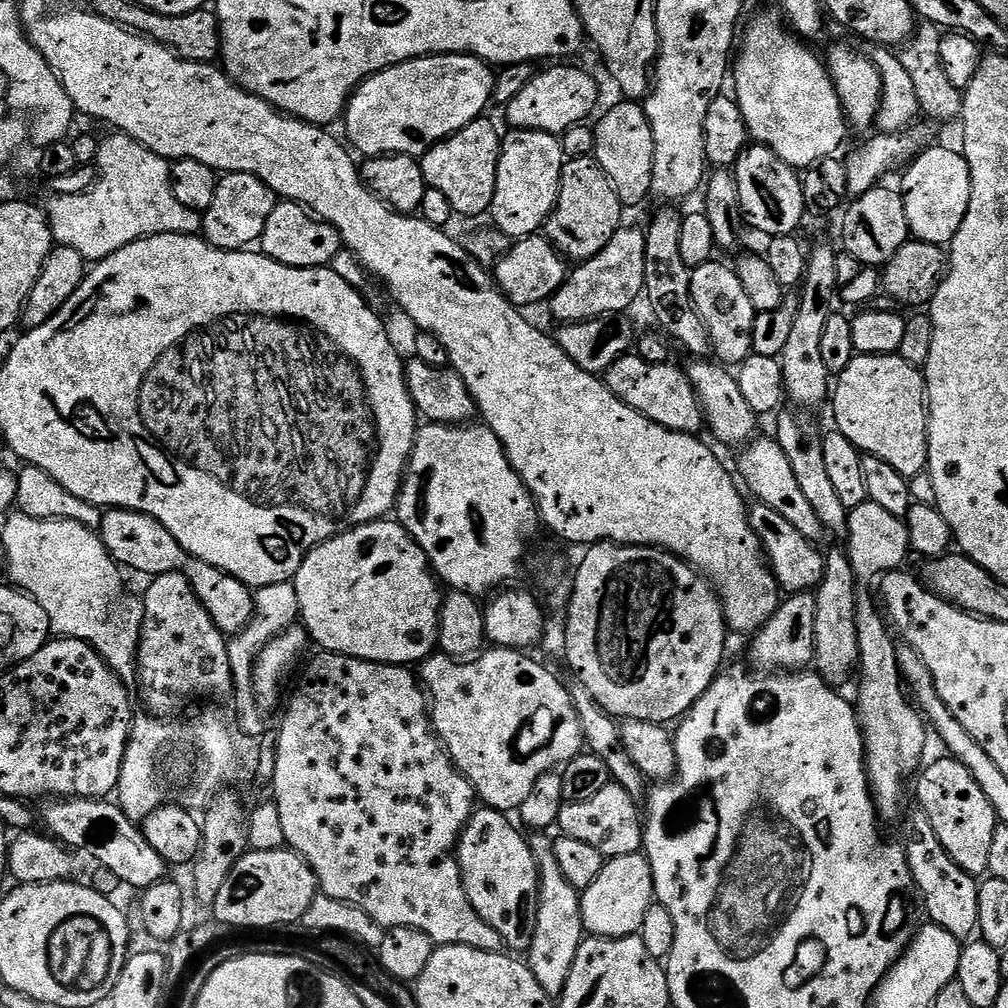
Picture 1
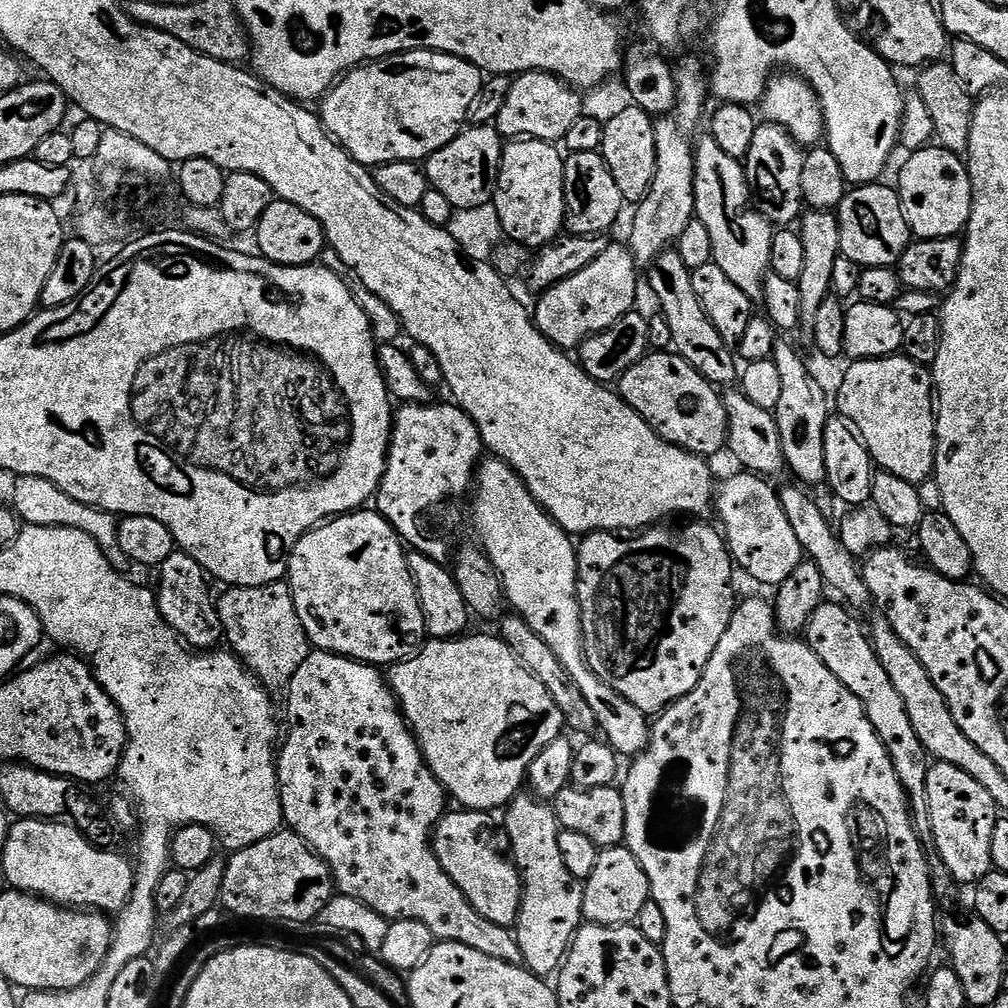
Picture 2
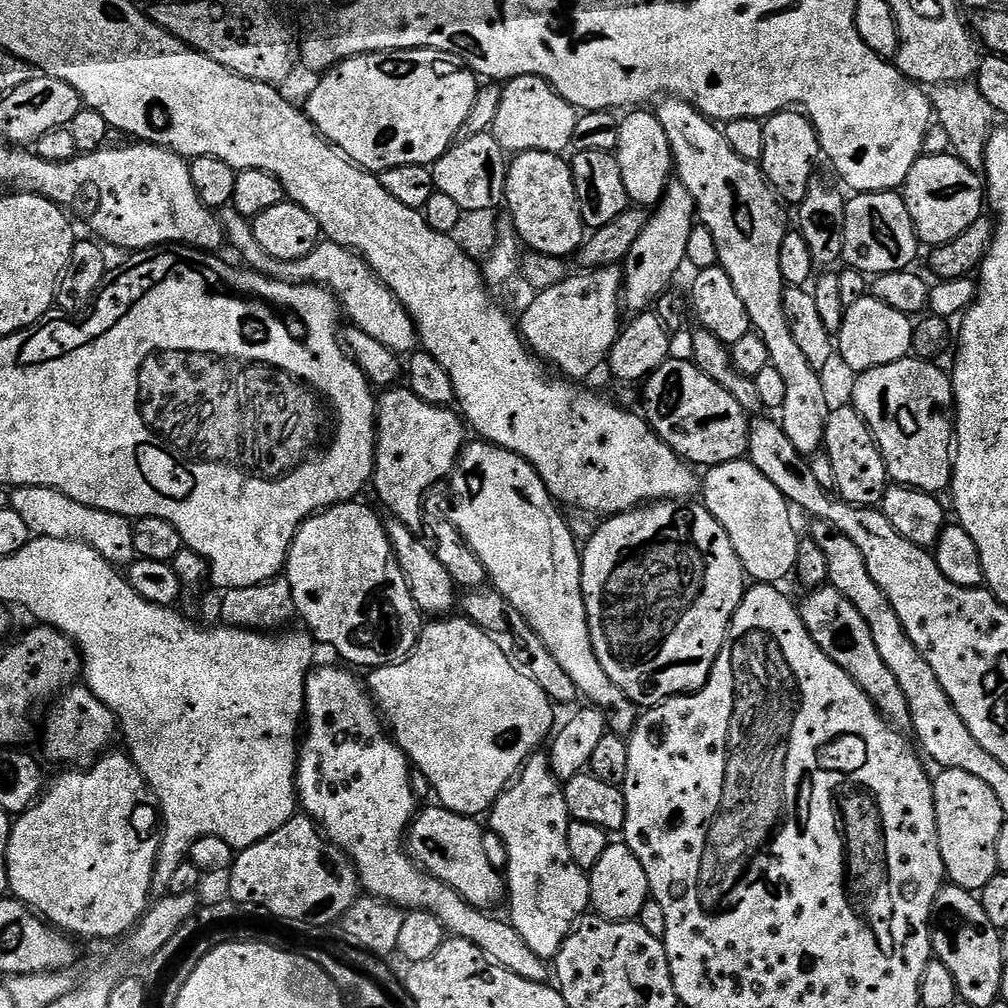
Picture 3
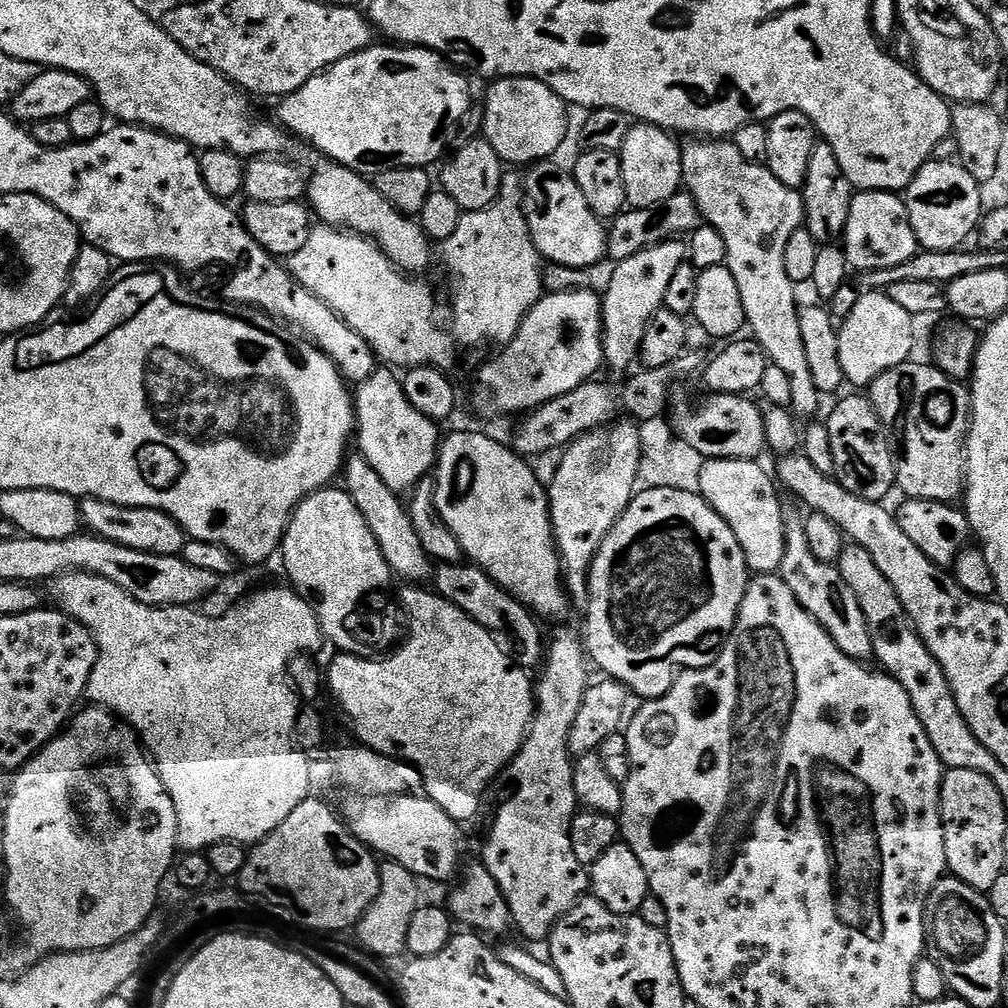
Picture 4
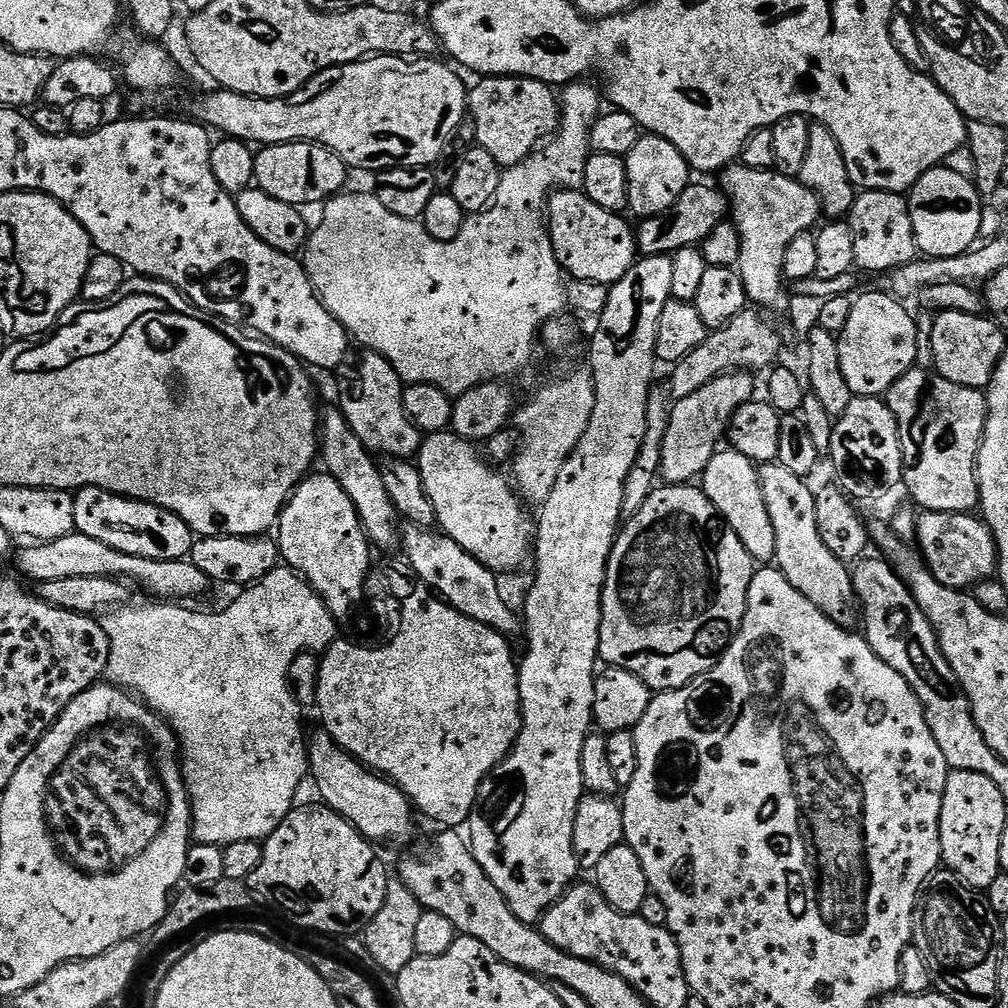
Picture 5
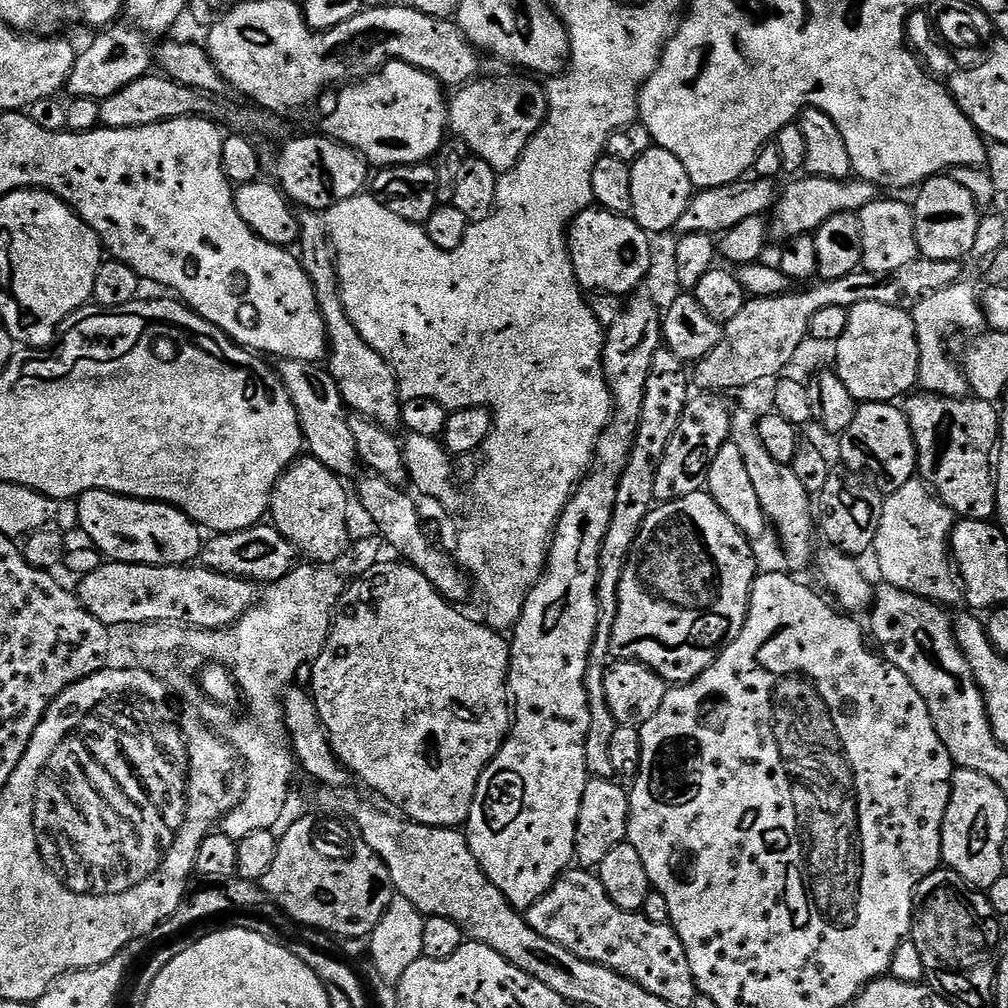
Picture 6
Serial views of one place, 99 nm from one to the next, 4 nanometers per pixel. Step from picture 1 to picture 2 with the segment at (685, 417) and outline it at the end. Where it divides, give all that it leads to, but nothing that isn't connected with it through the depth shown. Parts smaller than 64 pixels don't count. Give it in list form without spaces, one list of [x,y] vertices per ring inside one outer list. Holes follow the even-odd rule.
[[[649,351],[637,364],[630,366],[626,374],[622,374],[618,381],[618,395],[666,442],[705,458],[713,458],[725,451],[728,415],[724,397],[717,385],[698,374],[698,370],[675,351]]]

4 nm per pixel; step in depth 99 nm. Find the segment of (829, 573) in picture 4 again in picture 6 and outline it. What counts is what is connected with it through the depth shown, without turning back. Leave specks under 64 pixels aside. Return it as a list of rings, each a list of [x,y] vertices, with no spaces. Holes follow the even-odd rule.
[[[736,408],[732,414],[732,435],[730,442],[742,450],[742,462],[746,466],[746,474],[750,474],[758,498],[762,502],[764,515],[774,525],[774,532],[780,535],[780,544],[784,547],[784,560],[787,567],[808,568],[812,564],[812,555],[817,555],[816,536],[818,540],[818,520],[814,515],[814,500],[798,482],[791,466],[778,462],[766,446],[762,446],[762,438],[758,434],[758,416],[748,408]]]

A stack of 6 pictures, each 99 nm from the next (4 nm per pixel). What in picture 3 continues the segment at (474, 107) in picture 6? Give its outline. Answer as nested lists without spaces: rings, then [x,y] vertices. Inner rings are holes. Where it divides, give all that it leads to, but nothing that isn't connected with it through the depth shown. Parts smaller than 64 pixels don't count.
[[[519,76],[503,85],[502,103],[490,116],[490,134],[508,154],[530,150],[564,154],[573,147],[577,119],[577,108],[558,95],[548,81],[537,76]]]

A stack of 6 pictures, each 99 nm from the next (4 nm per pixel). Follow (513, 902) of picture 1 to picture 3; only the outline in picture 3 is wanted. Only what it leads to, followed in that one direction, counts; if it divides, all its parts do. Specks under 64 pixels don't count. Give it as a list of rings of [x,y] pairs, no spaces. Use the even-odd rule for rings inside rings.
[[[435,806],[419,813],[408,829],[406,848],[413,861],[424,871],[450,886],[466,902],[475,908],[492,910],[496,903],[506,896],[506,880],[488,857],[484,845],[484,832],[477,821],[470,816],[460,816],[449,808]]]

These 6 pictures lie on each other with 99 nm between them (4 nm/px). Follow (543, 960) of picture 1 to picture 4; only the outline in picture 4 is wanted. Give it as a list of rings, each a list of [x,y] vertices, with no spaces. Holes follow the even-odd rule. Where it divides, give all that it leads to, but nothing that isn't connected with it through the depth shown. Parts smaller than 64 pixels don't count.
[[[564,632],[546,648],[546,659],[535,685],[536,715],[532,718],[532,727],[524,737],[520,753],[512,763],[496,777],[491,789],[490,800],[500,809],[492,820],[492,829],[488,832],[488,841],[484,844],[482,863],[498,882],[502,894],[508,903],[513,925],[528,940],[547,941],[552,935],[552,927],[577,904],[590,888],[590,872],[585,864],[574,858],[572,845],[572,818],[578,811],[574,794],[574,757],[568,749],[570,730],[578,710],[582,710],[584,695],[590,687],[588,680],[590,660],[583,643],[576,641],[572,632]]]

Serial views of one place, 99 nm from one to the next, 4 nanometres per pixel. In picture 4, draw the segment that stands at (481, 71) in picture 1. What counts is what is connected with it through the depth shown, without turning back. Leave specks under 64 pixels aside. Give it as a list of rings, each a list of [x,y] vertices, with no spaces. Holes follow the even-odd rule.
[[[373,46],[364,52],[354,54],[350,58],[342,58],[330,68],[325,68],[314,78],[310,78],[310,82],[303,84],[296,92],[283,97],[279,101],[280,104],[276,108],[275,119],[285,132],[296,136],[300,140],[305,140],[308,144],[313,144],[320,151],[321,157],[333,160],[336,164],[348,168],[351,172],[357,172],[359,176],[365,178],[375,178],[381,172],[386,170],[398,170],[399,168],[428,168],[439,158],[444,152],[444,147],[449,147],[452,134],[462,122],[462,118],[468,113],[470,107],[470,99],[468,100],[468,80],[460,72],[455,72],[450,65],[447,64],[445,57],[441,53],[434,52],[430,48],[417,48],[415,46],[388,46],[392,48],[379,48]]]

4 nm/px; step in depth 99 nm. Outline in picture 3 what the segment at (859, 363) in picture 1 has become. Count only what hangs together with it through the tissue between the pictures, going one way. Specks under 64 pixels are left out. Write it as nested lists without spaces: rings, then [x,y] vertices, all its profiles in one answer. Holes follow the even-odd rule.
[[[905,358],[898,362],[890,362],[886,366],[874,366],[870,370],[859,373],[855,377],[856,385],[852,388],[851,407],[855,408],[857,414],[868,423],[868,429],[872,431],[872,437],[876,439],[878,450],[884,459],[884,465],[889,477],[895,483],[903,484],[906,488],[917,488],[920,492],[931,492],[940,494],[940,491],[947,489],[952,483],[952,457],[954,455],[954,401],[952,398],[952,378],[947,371],[940,369],[939,363],[919,358]]]

